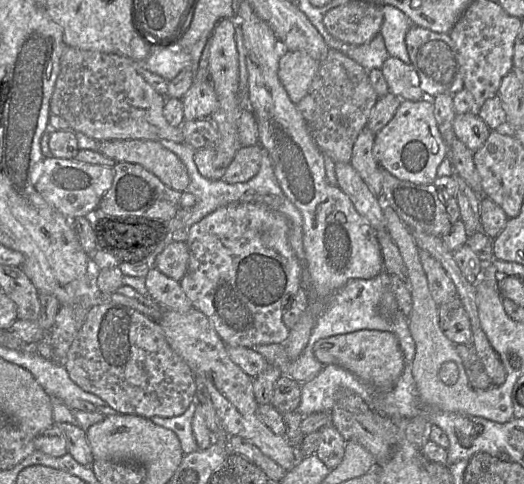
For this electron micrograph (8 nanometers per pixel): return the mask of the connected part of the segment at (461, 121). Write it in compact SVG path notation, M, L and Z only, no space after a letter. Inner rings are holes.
M477 111L457 114L452 126L456 137L472 152L484 145L491 132Z

